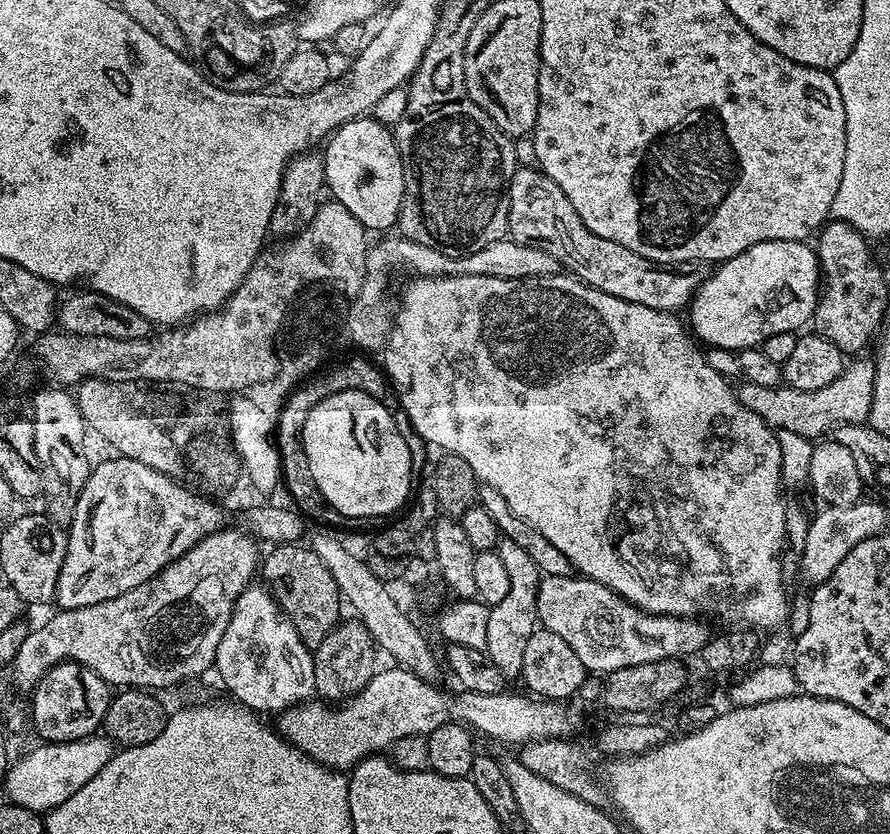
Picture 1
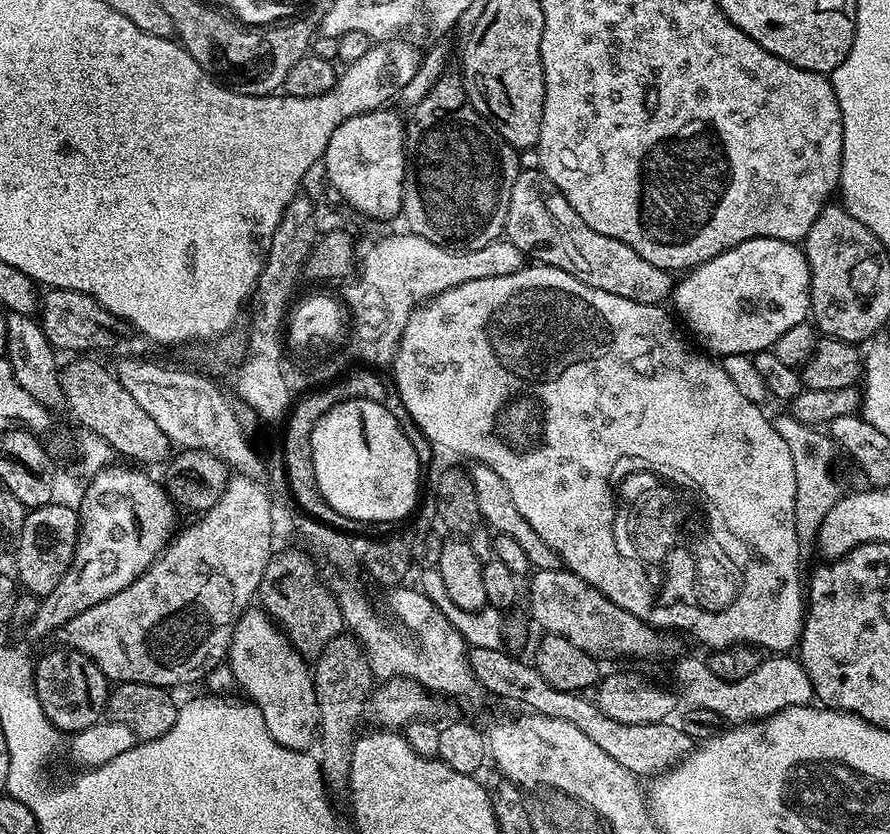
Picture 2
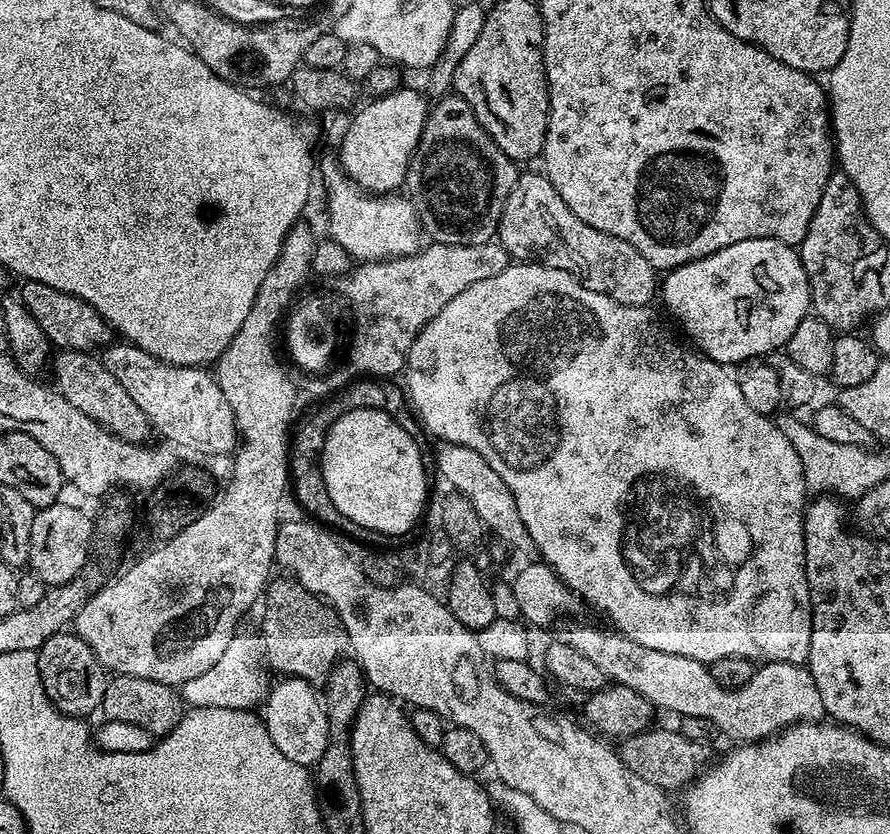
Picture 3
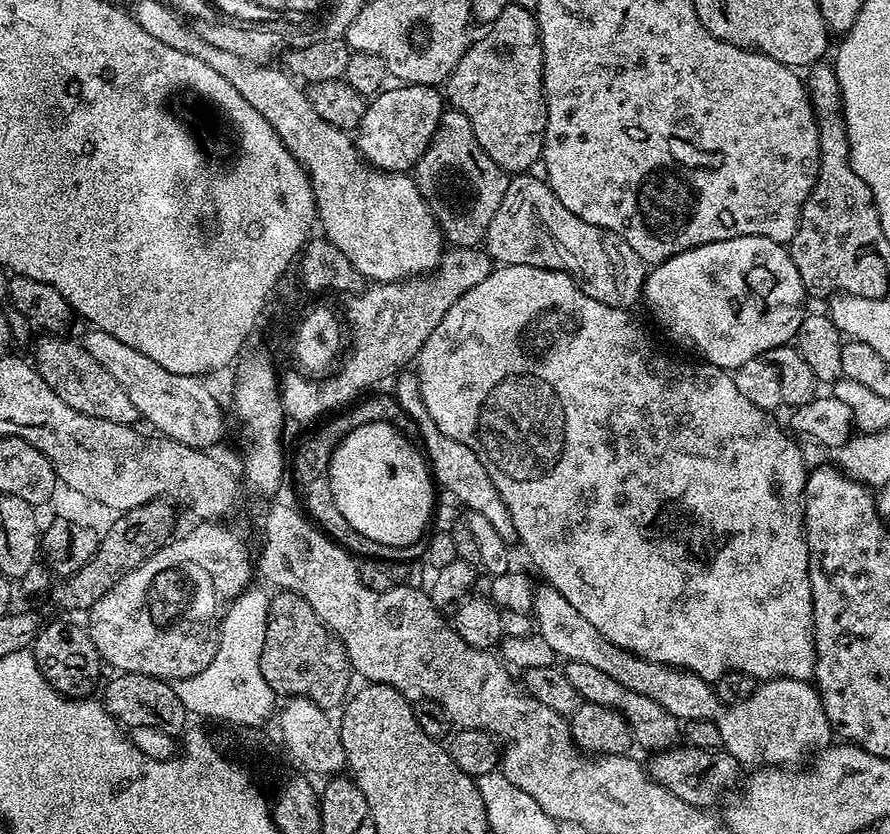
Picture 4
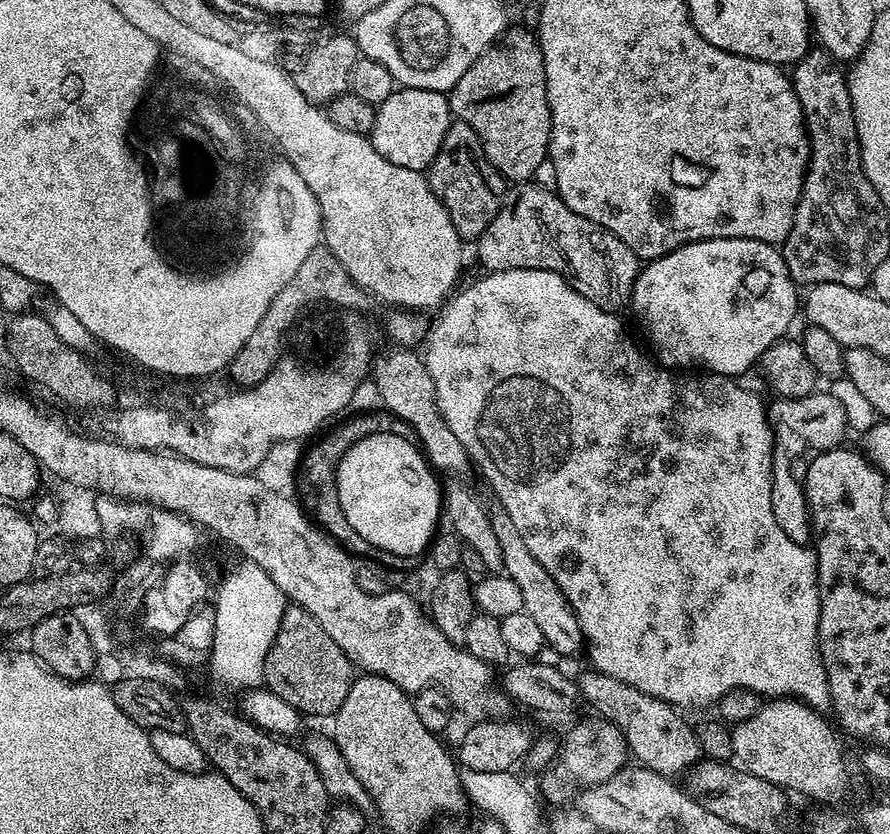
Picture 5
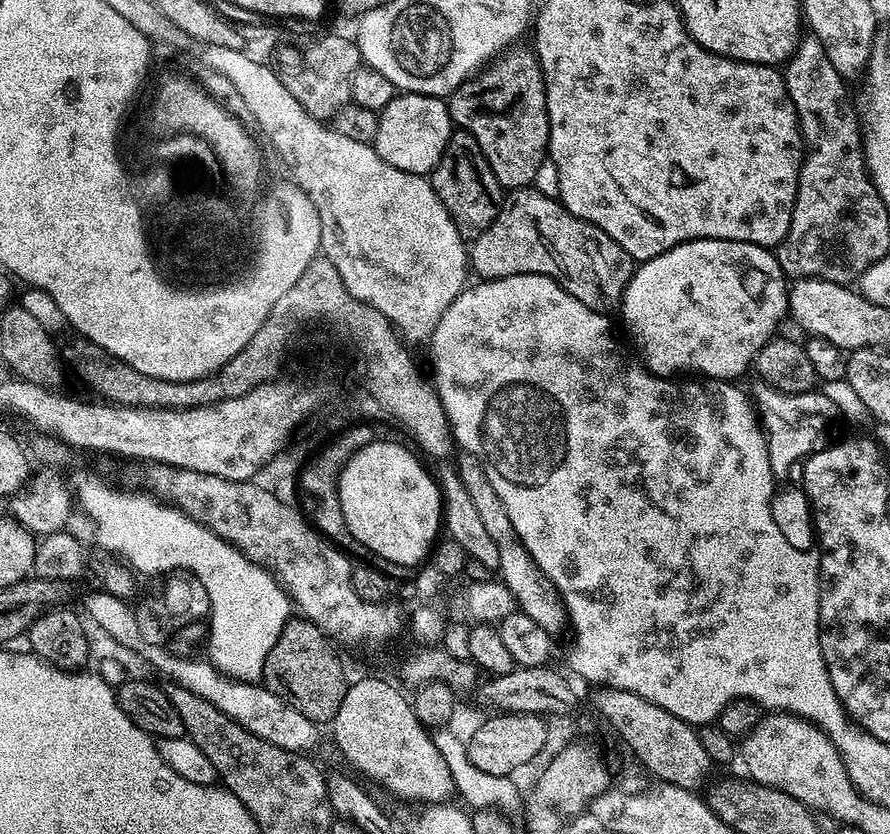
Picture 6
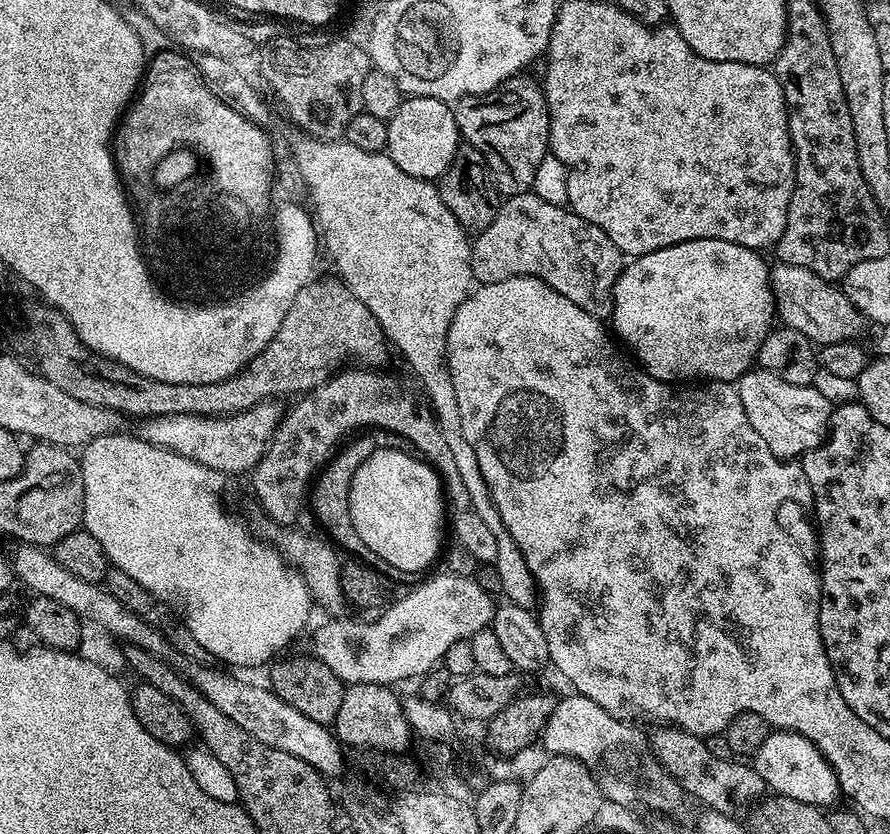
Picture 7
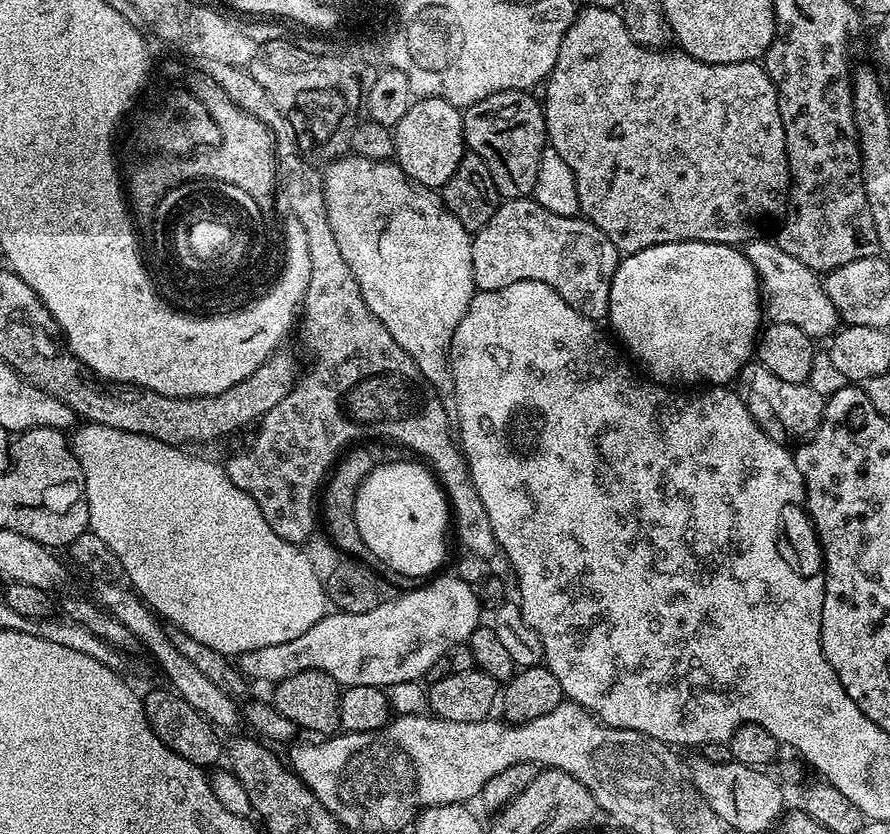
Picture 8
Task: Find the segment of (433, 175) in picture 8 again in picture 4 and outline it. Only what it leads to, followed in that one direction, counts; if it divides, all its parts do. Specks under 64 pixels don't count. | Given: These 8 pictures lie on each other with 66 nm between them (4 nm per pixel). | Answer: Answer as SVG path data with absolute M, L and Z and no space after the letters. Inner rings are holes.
M401 83L400 88L385 87L368 100L368 109L362 118L359 128L354 132L354 143L360 149L361 157L372 167L381 172L403 172L415 169L416 163L427 150L428 143L434 138L436 128L440 124L440 116L446 111L445 101L435 87L430 84Z

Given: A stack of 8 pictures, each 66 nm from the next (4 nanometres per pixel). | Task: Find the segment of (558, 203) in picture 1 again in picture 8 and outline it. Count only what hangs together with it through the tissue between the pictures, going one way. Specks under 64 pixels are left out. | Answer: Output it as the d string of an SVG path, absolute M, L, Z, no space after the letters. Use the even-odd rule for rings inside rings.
M534 198L522 200L504 200L496 209L494 218L486 222L472 236L472 283L479 291L493 292L502 290L514 282L533 280L550 286L574 310L578 310L587 320L600 322L607 317L608 303L610 302L610 286L614 278L616 265L620 263L622 254L610 242L610 238L598 226L579 215L562 216L550 214Z

